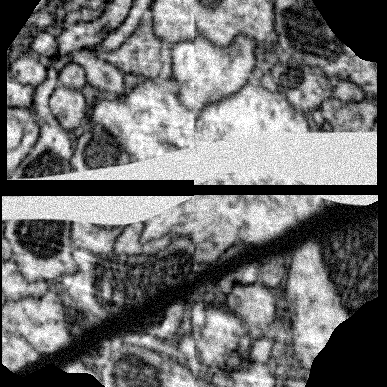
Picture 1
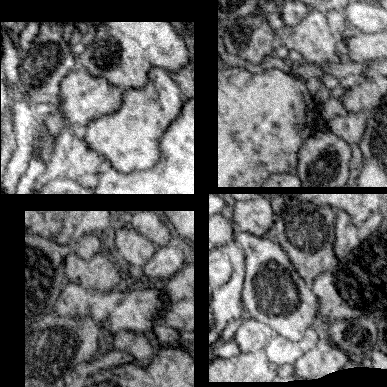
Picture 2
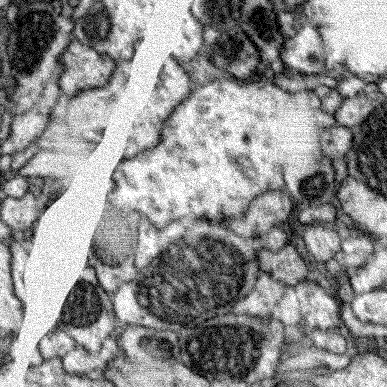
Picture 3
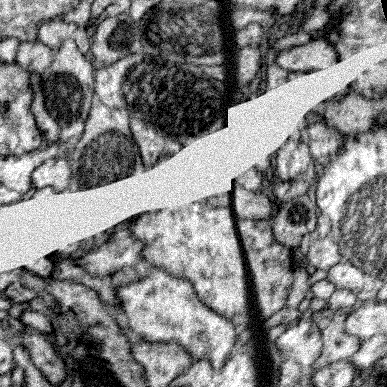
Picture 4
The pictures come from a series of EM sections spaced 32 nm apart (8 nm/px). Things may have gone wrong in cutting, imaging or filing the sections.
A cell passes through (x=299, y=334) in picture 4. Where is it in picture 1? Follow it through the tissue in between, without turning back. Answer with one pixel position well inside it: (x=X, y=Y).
(x=352, y=123)

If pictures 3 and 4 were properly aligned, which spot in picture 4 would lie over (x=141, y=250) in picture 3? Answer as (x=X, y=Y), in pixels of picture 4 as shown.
(x=139, y=137)

